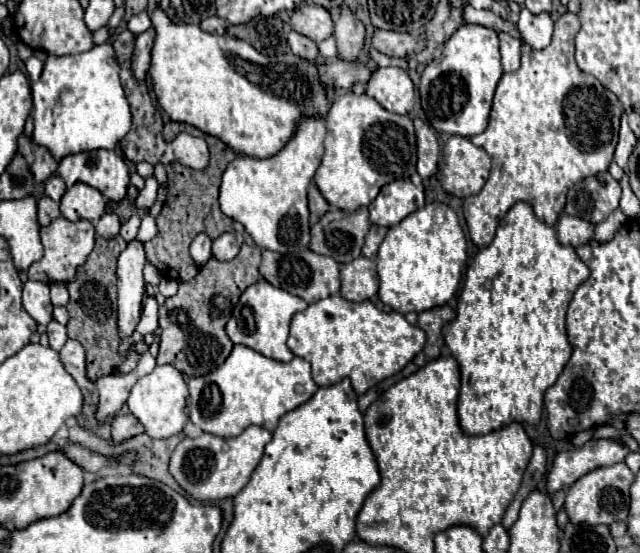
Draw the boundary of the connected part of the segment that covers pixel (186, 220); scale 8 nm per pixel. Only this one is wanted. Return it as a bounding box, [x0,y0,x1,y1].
[144,133,238,281]

